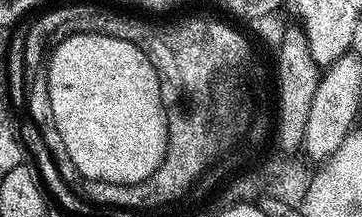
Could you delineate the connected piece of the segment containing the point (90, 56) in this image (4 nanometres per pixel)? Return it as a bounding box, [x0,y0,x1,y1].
[45,32,167,184]

